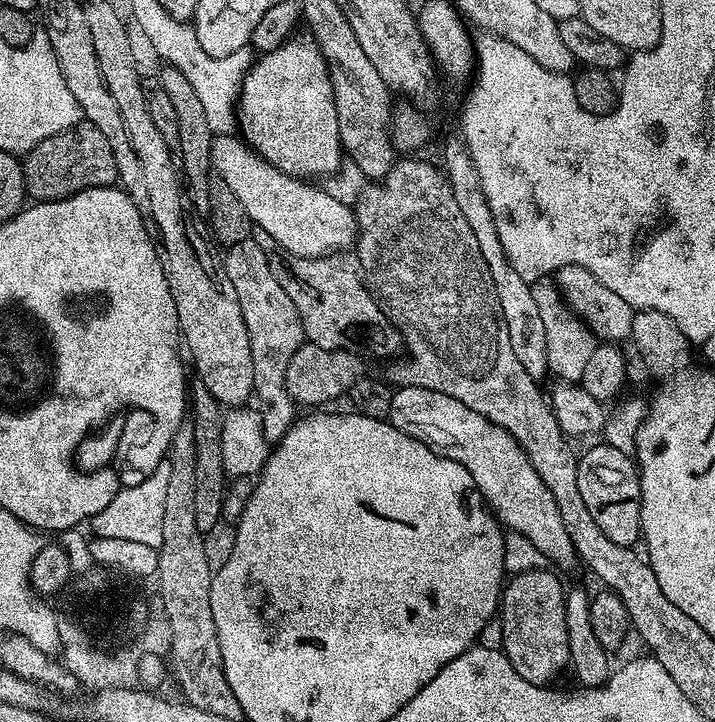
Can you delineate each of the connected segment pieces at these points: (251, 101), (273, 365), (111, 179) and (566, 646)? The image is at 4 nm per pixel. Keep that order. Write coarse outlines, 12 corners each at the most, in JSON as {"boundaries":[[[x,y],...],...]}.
{"boundaries":[[[315,40],[248,69],[245,144],[304,182],[340,170],[334,94]],[[250,238],[222,270],[250,336],[268,442],[298,419],[284,386],[304,328]],[[75,124],[23,157],[25,193],[65,200],[118,180],[110,142]],[[511,577],[498,612],[504,656],[526,682],[570,664],[564,584]]]}

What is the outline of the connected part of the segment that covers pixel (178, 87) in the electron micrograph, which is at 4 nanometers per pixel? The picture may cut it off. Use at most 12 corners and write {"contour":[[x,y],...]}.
{"contour":[[177,68],[158,79],[178,114],[178,168],[191,207],[210,208],[212,141],[202,102]]}

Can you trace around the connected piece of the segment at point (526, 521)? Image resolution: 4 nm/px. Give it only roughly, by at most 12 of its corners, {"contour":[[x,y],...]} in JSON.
{"contour":[[397,387],[388,423],[467,470],[505,529],[562,514],[502,426],[438,390]]}

